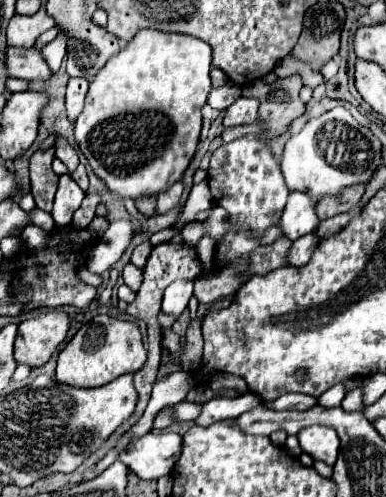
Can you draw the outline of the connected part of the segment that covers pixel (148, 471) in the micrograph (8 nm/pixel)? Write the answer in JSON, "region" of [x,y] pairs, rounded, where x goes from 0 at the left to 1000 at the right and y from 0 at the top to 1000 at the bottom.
{"region":[[[412,867],[339,887],[308,924],[365,964],[412,964],[448,948],[464,907],[469,875]]]}

